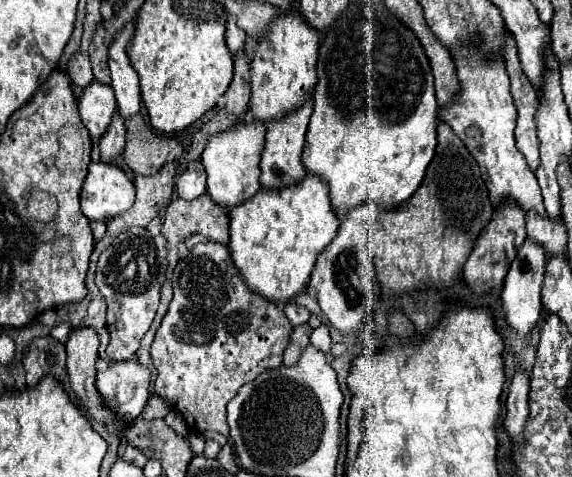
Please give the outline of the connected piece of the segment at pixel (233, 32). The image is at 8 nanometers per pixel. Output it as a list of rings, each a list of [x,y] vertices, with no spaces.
[[[228,16],[226,44],[228,44],[228,50],[230,50],[234,56],[236,56],[238,52],[242,52],[244,46],[246,46],[246,34],[236,26],[236,18],[234,18],[234,16]]]

